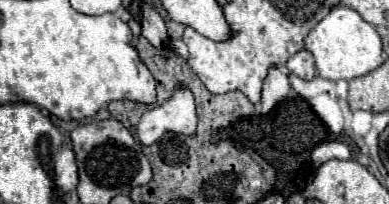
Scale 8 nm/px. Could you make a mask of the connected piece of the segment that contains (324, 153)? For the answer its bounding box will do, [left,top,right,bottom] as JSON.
[311,140,351,168]

